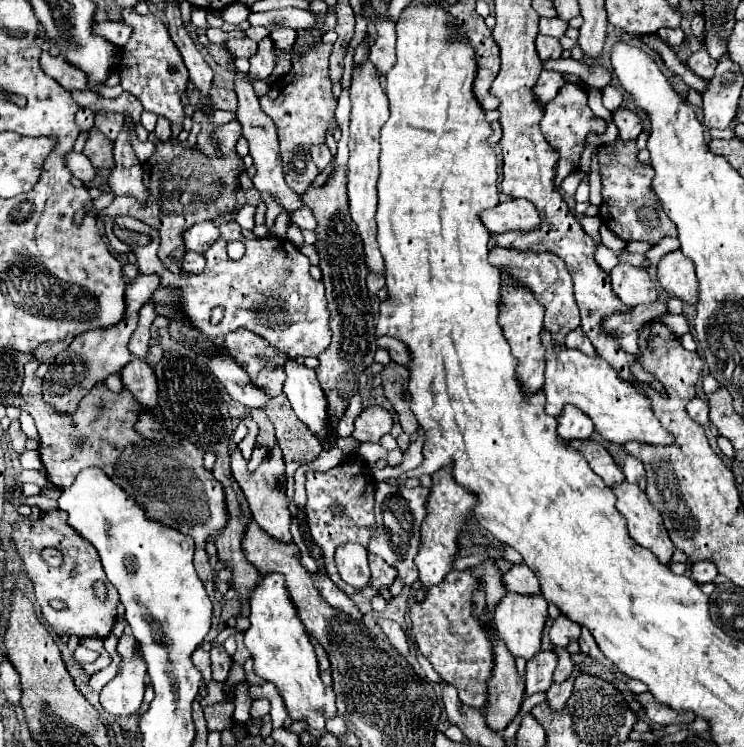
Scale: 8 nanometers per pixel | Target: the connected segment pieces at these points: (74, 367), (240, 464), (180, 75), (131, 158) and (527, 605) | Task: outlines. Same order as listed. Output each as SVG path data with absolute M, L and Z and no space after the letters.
M142 275L128 283L126 287L126 319L122 323L116 323L114 327L98 327L96 331L86 331L72 339L72 343L60 351L50 365L48 373L44 375L44 401L54 405L58 411L72 413L78 405L78 401L100 381L104 381L108 375L118 373L126 363L132 361L132 353L128 351L128 341L132 331L138 323L138 311L144 303L148 303L150 295L158 289L160 279L158 275Z
M236 447L232 453L230 453L230 469L232 469L232 477L238 481L242 493L246 495L246 501L250 505L250 511L252 511L252 517L254 521L268 533L272 535L274 539L278 541L292 541L292 535L290 535L290 523L292 523L292 515L288 511L288 497L286 497L286 489L284 489L284 473L286 473L286 467L284 467L284 459L282 459L282 451L280 447L274 447L270 451L270 455L258 465L256 471L248 471L246 469L246 459L242 457L240 449Z
M134 7L122 9L120 15L122 15L120 21L132 27L132 37L120 49L120 61L116 67L122 89L138 97L144 111L162 115L170 123L182 123L186 115L180 103L180 93L186 89L188 71L186 65L182 63L182 55L178 55L178 47L174 47L174 41L168 35L166 23L160 21L154 13L140 15L136 13Z
M126 119L126 129L122 129L118 139L114 141L116 167L112 169L112 173L108 177L108 185L114 195L130 195L130 197L138 199L140 203L146 203L148 189L142 181L144 171L130 147L130 141L128 141L130 131L134 131L134 125L130 123L130 119Z
M508 591L498 601L498 607L496 607L492 617L494 619L494 629L504 639L506 647L510 649L510 653L514 657L530 659L536 653L540 653L540 637L542 637L544 621L548 617L546 609L548 609L548 603L540 595L514 595L514 593Z

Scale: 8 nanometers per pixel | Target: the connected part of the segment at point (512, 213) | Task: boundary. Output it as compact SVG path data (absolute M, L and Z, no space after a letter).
M526 199L500 201L490 211L482 211L480 219L492 235L506 231L532 231L540 223L536 207Z

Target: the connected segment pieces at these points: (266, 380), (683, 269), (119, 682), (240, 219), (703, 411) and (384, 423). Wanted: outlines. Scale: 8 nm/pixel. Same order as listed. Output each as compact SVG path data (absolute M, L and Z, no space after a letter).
M246 329L228 333L224 343L236 363L250 375L254 385L266 389L270 397L282 393L282 385L286 379L284 361L288 359L284 353L266 343L266 339Z
M672 251L658 263L658 281L662 289L684 303L698 303L698 281L694 273L694 263L682 255L682 251Z
M122 635L118 641L118 655L122 657L120 669L112 681L100 691L102 707L112 715L134 715L144 699L146 689L146 663L136 653L138 641L132 635Z
M246 204L235 213L235 221L241 228L252 230L254 227L255 213L256 208Z
M694 397L688 405L686 405L686 411L688 415L698 421L700 425L706 425L708 423L708 401L704 397Z
M374 405L360 413L352 437L358 443L378 443L380 437L390 429L392 429L392 415L380 405Z

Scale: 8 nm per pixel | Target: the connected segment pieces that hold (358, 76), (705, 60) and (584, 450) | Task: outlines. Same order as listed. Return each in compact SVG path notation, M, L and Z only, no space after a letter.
M366 59L360 65L354 65L352 71L352 85L350 85L350 159L348 159L348 199L350 199L350 215L362 235L364 251L366 251L366 265L370 271L384 273L382 253L376 241L376 181L378 181L378 155L380 155L380 129L388 119L388 99L382 89L382 75L376 71L374 65Z
M702 47L700 51L692 53L690 59L688 59L688 67L696 73L696 75L702 75L704 79L710 79L714 77L714 69L716 69L718 61L716 59L710 59L708 51Z
M574 439L574 441L570 441L570 445L582 453L582 457L588 461L590 469L596 475L600 475L608 487L614 487L614 485L626 481L622 475L622 469L614 463L612 455L608 453L608 449L604 445L596 443L592 439L586 439L586 441Z

